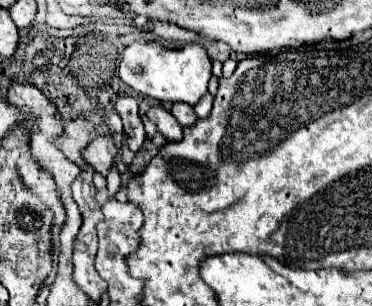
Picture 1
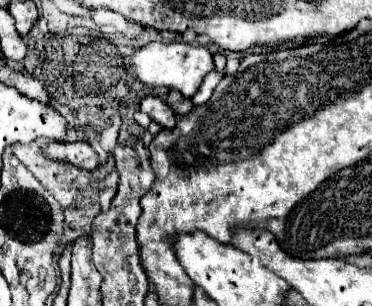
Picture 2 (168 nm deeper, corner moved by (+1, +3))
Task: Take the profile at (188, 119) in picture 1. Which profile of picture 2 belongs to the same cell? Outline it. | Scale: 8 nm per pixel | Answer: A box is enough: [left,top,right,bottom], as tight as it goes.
[166,90,194,114]

